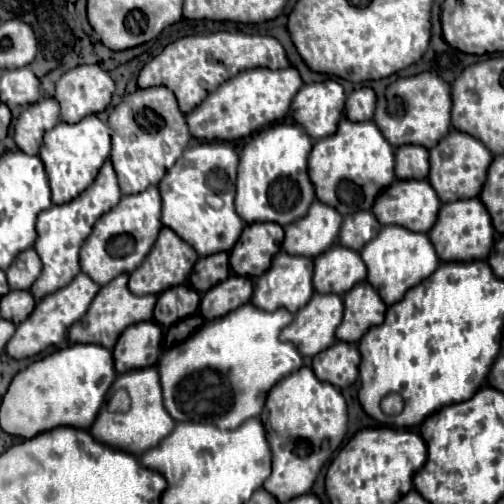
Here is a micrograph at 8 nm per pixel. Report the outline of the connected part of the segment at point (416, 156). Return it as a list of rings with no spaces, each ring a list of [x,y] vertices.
[[[398,147],[396,177],[398,179],[426,179],[428,177],[428,151],[424,147]]]

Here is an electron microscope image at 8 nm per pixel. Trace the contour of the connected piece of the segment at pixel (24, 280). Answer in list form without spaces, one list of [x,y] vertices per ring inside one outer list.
[[[32,247],[22,251],[16,263],[12,263],[6,271],[10,289],[30,289],[30,285],[36,281],[40,271],[42,271],[42,263],[38,253]]]

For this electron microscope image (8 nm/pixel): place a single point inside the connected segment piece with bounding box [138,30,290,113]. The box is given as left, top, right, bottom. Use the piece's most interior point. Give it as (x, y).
(192, 67)

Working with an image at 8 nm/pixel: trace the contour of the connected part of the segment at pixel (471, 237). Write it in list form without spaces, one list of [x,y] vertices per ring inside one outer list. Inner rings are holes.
[[[476,197],[476,199],[444,203],[440,207],[438,221],[430,229],[428,237],[432,239],[432,245],[436,247],[440,261],[478,261],[478,259],[486,259],[492,249],[494,227],[486,207]]]

